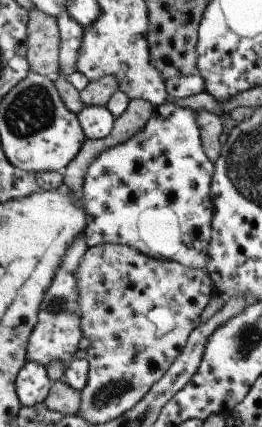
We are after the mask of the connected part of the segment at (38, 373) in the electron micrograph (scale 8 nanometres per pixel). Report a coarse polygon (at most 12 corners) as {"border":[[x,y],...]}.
{"border":[[27,361],[16,376],[22,406],[42,403],[52,381],[43,365]]}

